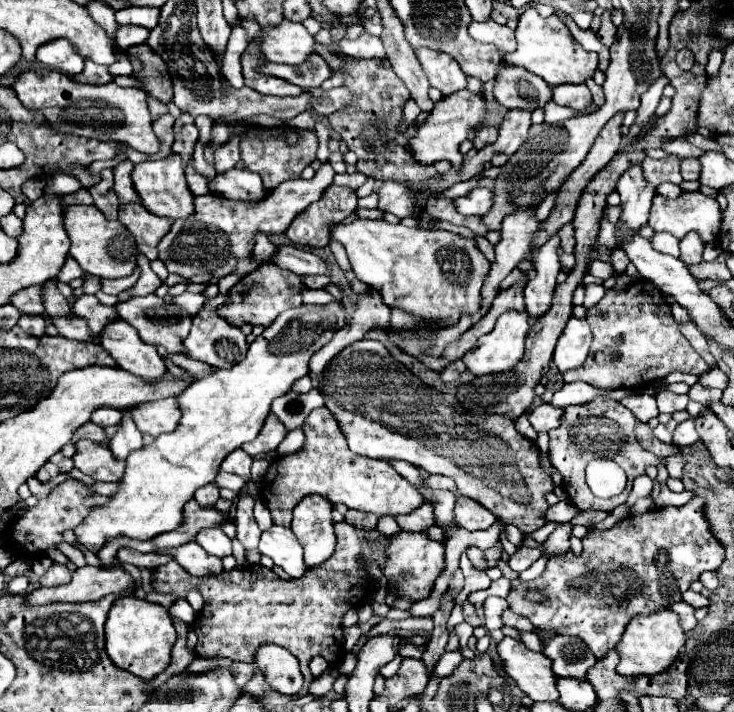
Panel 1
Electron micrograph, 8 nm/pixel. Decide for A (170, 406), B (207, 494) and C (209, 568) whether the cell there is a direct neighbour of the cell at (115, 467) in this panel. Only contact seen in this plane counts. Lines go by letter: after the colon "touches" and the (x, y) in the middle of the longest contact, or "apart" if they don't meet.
A: apart
B: apart
C: apart

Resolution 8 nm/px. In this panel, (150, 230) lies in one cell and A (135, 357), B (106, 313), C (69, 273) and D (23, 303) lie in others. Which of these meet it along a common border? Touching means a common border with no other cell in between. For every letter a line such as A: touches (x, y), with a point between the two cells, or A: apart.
A: apart
B: apart
C: apart
D: apart

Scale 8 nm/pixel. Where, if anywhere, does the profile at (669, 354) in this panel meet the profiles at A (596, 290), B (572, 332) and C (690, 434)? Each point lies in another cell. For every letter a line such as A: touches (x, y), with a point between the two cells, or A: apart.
A: touches (598, 301)
B: touches (589, 348)
C: apart

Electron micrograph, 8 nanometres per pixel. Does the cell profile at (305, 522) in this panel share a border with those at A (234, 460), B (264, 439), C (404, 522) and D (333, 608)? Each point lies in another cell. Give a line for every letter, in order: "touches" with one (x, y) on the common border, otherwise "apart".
A: apart
B: apart
C: apart
D: touches (333, 550)

